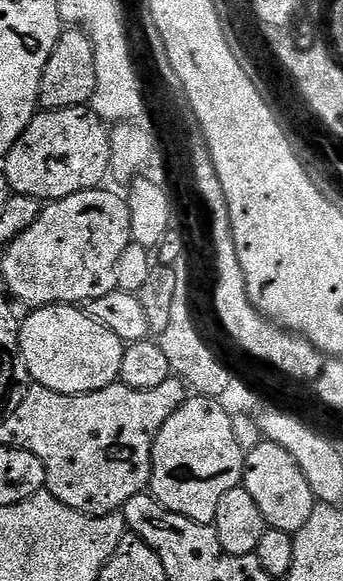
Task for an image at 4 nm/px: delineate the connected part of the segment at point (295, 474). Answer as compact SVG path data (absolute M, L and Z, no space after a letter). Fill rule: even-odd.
M262 442L255 449L246 453L243 461L242 488L249 490L253 502L261 509L268 528L276 528L292 534L300 532L309 522L309 514L313 514L317 503L313 490L301 474L301 466L280 444Z

